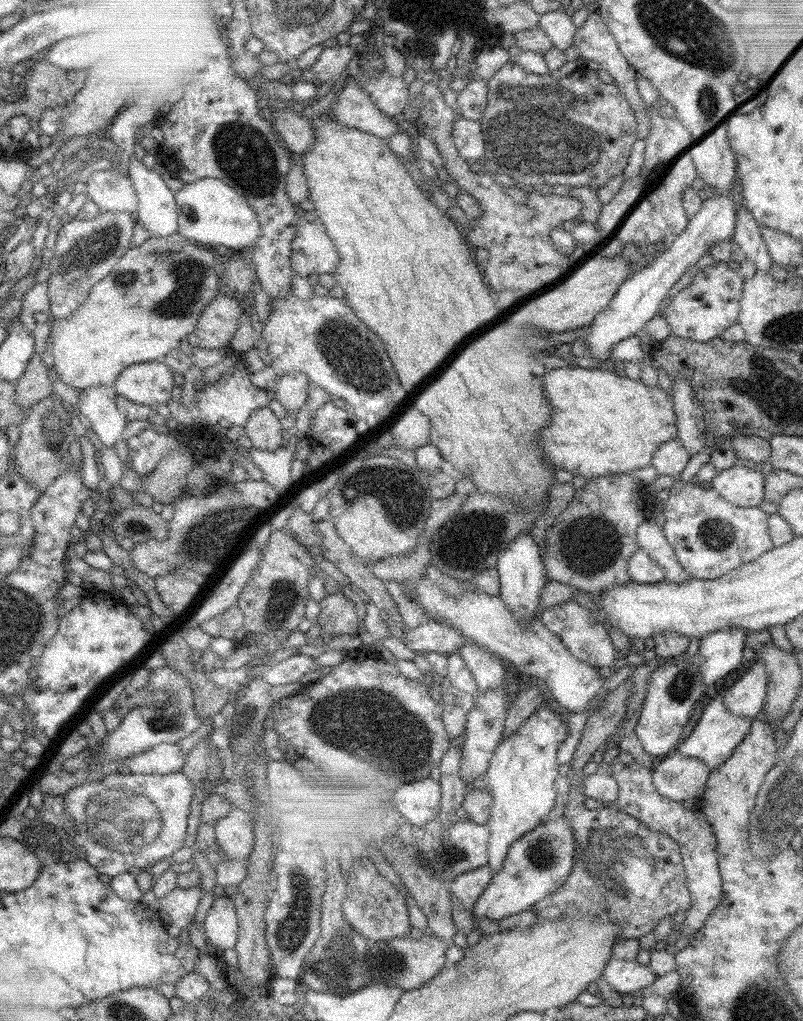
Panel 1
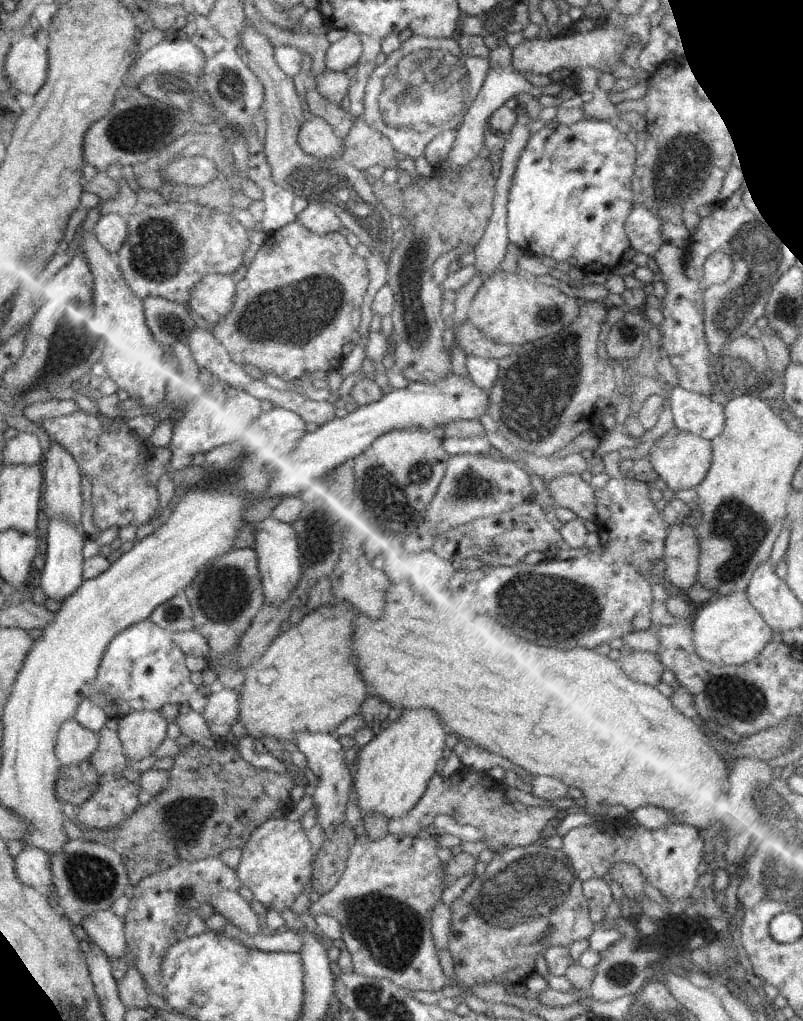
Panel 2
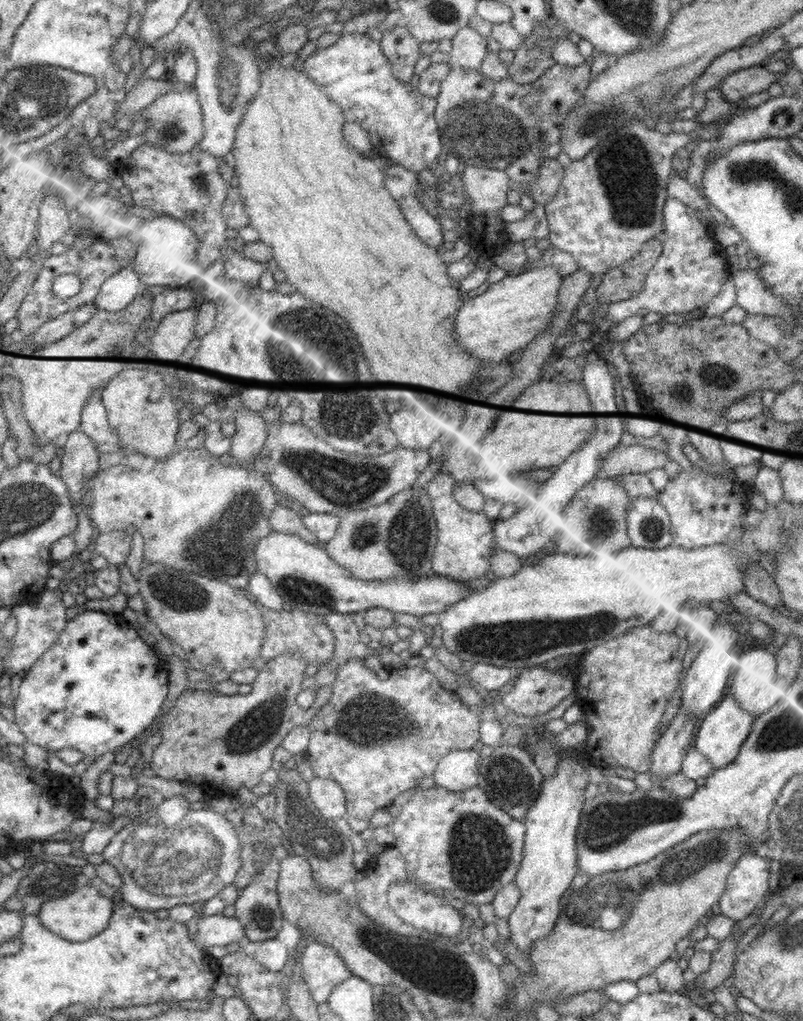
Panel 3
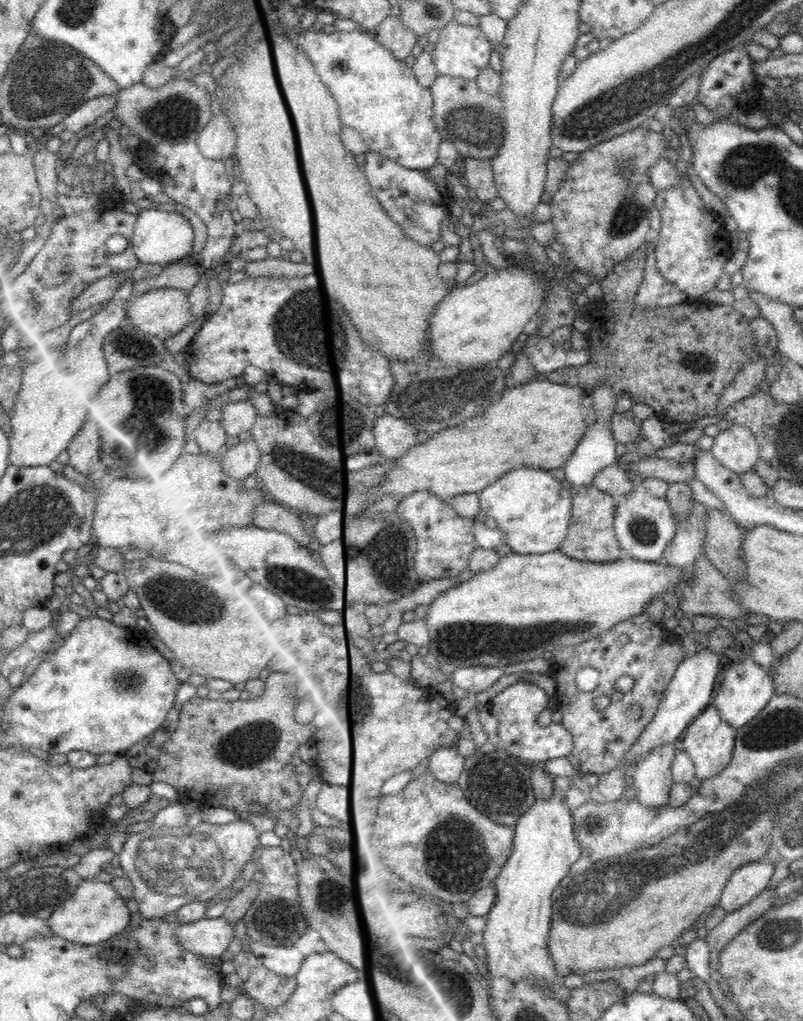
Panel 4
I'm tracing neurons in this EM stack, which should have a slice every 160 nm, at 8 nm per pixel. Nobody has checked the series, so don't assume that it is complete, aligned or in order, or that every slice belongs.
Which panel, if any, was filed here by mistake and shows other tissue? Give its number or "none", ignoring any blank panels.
none

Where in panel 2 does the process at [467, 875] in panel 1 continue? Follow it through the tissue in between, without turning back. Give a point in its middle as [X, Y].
[111, 231]

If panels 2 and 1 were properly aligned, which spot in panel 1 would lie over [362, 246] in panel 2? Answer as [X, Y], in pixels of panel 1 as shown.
[268, 733]

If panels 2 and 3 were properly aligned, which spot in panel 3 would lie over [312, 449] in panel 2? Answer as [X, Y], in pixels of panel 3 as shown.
[449, 600]

